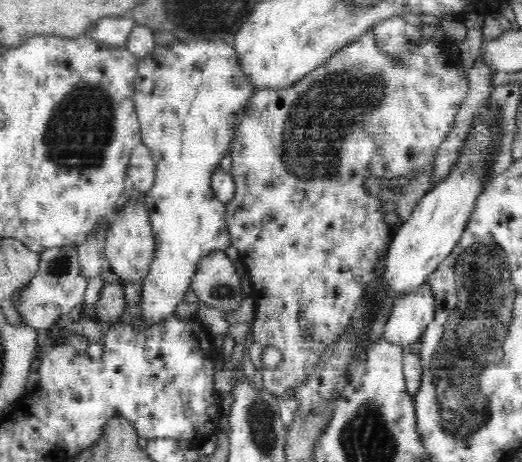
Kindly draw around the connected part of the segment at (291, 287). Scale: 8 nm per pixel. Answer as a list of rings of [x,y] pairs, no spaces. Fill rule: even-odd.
[[[370,32],[341,48],[324,64],[313,68],[308,74],[302,76],[294,85],[278,86],[276,89],[272,86],[258,89],[252,98],[252,106],[248,110],[248,116],[244,116],[243,122],[236,130],[236,140],[231,148],[233,162],[231,175],[235,180],[236,194],[225,206],[227,211],[225,222],[231,242],[234,247],[238,248],[240,260],[246,266],[246,272],[252,281],[255,319],[251,325],[254,342],[249,348],[250,359],[256,370],[262,374],[263,386],[276,396],[281,396],[289,387],[300,386],[306,382],[320,360],[323,359],[328,348],[344,335],[350,316],[352,316],[352,310],[356,308],[356,302],[362,294],[364,282],[368,282],[376,254],[380,252],[384,240],[388,238],[387,217],[380,210],[377,197],[368,195],[363,184],[370,176],[395,179],[402,176],[404,172],[434,159],[438,148],[447,138],[449,129],[454,125],[457,111],[468,93],[467,79],[463,78],[458,71],[459,53],[456,43],[434,42],[428,39],[427,46],[416,51],[408,58],[407,62],[404,60],[404,63],[394,63],[392,59],[385,58],[380,54],[380,51],[376,50]],[[306,322],[313,324],[313,333],[309,337],[302,337],[300,328]],[[266,346],[278,347],[283,355],[281,365],[275,369],[267,369],[261,362],[261,355]]]

